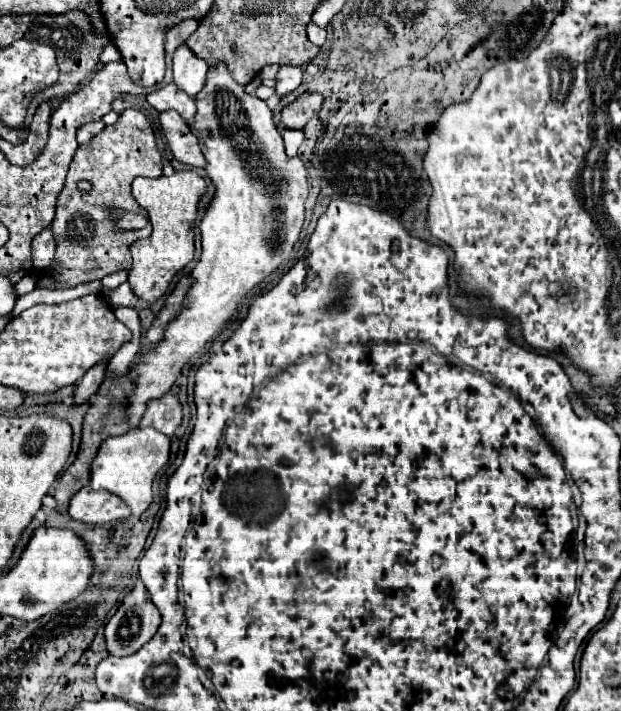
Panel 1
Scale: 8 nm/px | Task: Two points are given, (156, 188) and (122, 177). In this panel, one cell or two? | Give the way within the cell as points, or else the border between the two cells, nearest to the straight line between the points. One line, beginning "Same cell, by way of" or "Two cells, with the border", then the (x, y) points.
Two cells, with the border (138, 205), (137, 201), (134, 199), (134, 196), (131, 192), (132, 181), (134, 181), (134, 179), (139, 176), (156, 178), (163, 175)

